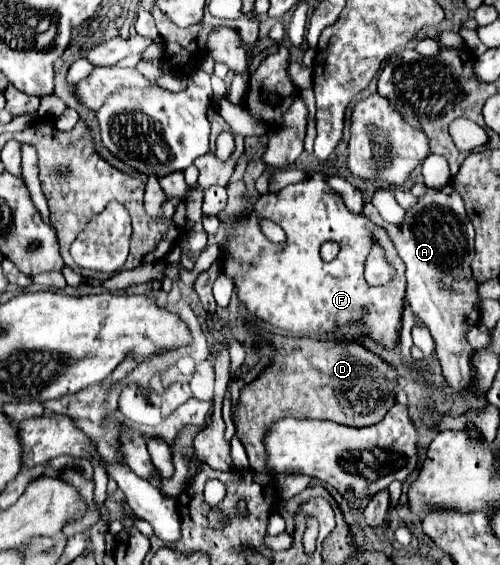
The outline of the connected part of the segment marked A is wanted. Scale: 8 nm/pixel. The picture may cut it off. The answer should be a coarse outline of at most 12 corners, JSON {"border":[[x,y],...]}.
{"border":[[452,186],[400,226],[372,204],[406,264],[406,298],[446,384],[466,392],[478,324],[474,226]]}

